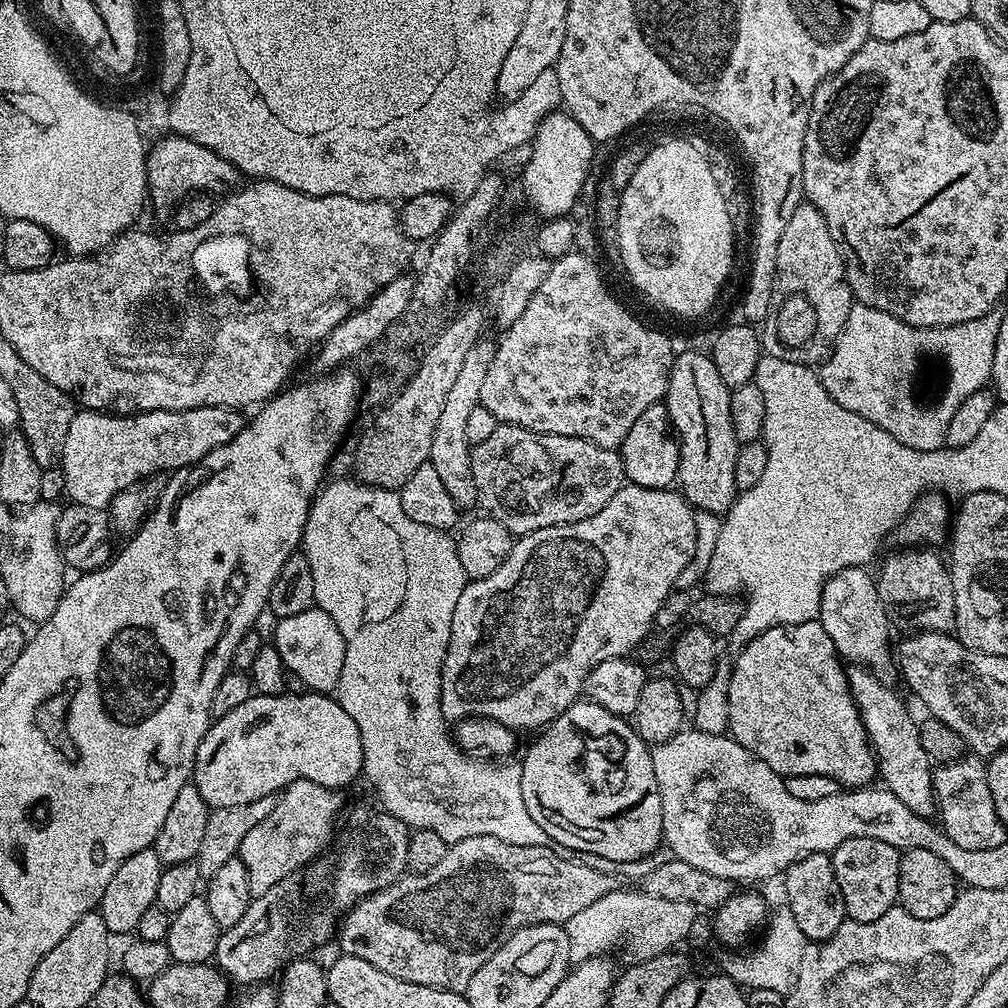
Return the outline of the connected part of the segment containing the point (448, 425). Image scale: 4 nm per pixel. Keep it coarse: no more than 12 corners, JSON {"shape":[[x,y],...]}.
{"shape":[[497,341],[470,346],[446,390],[428,463],[460,510],[477,503],[466,418]]}

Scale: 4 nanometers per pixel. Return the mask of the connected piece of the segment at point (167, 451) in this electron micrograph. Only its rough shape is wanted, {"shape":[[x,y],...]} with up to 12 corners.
{"shape":[[230,408],[77,411],[59,462],[107,509],[233,440]]}

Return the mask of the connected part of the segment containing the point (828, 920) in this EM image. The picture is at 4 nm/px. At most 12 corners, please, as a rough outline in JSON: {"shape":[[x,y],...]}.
{"shape":[[831,855],[784,871],[786,907],[805,941],[829,940],[846,919]]}

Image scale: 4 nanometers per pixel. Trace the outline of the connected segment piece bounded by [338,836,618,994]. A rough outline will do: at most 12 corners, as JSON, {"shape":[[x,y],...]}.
{"shape":[[462,838],[343,913],[339,951],[464,994],[617,877]]}

